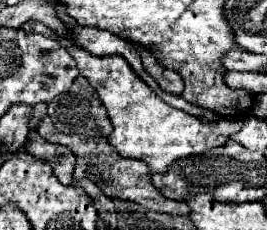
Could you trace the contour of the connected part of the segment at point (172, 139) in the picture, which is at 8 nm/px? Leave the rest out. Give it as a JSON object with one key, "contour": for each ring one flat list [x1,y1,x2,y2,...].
{"contour":[[35,21,25,23,23,29,37,31,37,33,43,33,43,35,49,35,49,37,61,41,61,45,77,61,81,75,87,77,87,81,97,89,97,93,107,109,107,115,111,117,113,133,109,137,109,143,119,151,121,157,145,161,149,165,151,173,165,173,167,165,171,165,171,161,179,161,183,157,225,145,230,134,235,133,243,126,244,120,239,117,221,117,218,122,207,127,207,125,199,123,193,115,187,115,185,111,179,111,179,109,167,105,143,79,137,77,137,73,131,69,131,65,121,55,107,55,107,57,91,55,83,47,77,47,67,39,63,41,63,39,55,37,55,33,51,33,45,25,35,23]]}

